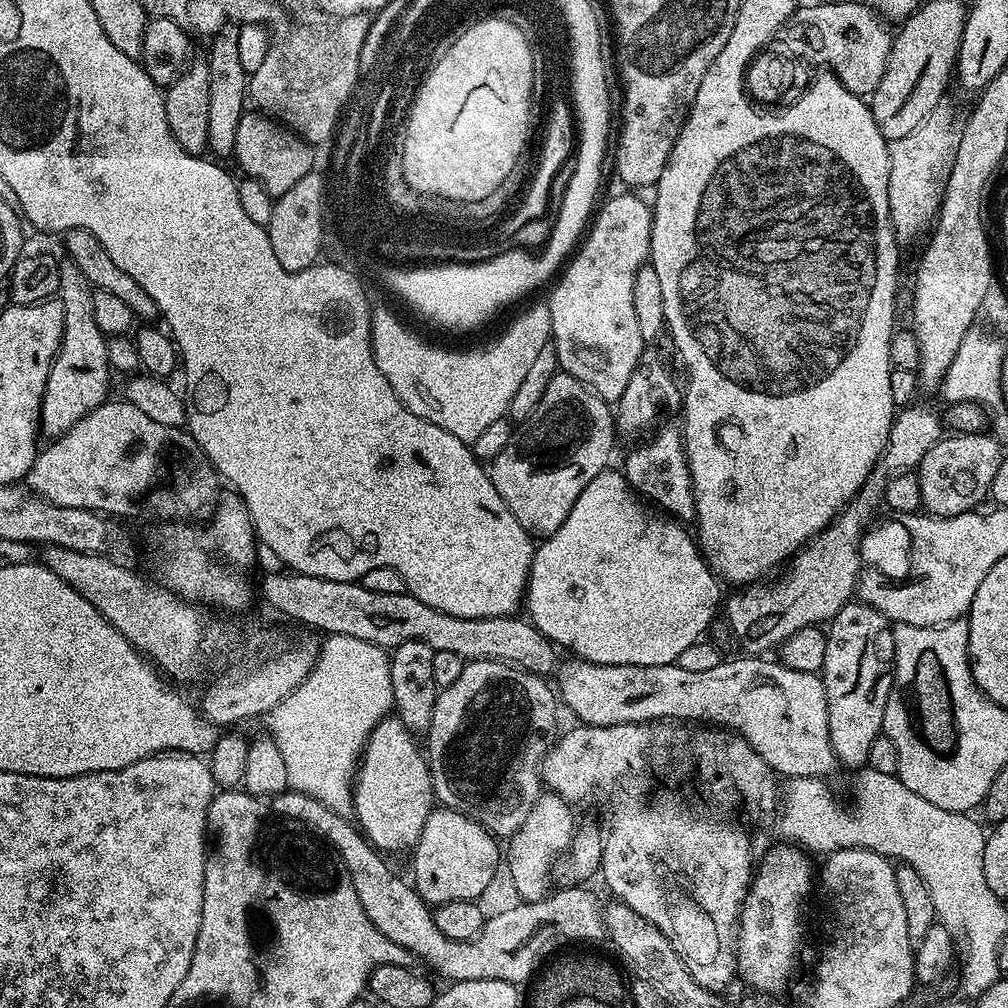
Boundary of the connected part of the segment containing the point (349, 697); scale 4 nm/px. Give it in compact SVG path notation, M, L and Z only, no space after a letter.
M332 635L325 641L321 643L315 666L306 682L268 713L266 730L285 759L289 789L313 797L339 816L349 819L354 812L352 790L360 758L374 726L393 709L390 659L385 649L350 635Z

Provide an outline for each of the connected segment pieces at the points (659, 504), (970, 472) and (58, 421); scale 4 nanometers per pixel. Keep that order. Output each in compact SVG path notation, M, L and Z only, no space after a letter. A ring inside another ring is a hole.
M679 427L655 429L652 441L648 445L640 444L624 460L622 471L628 479L633 492L645 501L651 502L657 509L681 521L688 522L695 517L696 503L692 497L692 479L688 469L688 459L684 453L684 438Z
M987 431L945 435L922 458L918 466L922 486L922 508L930 516L957 516L981 507L991 490L999 464L1006 457L992 434Z
M67 256L59 259L59 284L56 298L63 306L63 337L60 339L60 349L56 353L50 374L47 376L43 406L40 411L41 433L48 435L48 438L60 436L90 410L104 403L109 395L108 382L112 378L112 371L109 366L107 337L93 320L93 294L94 289L86 274L74 265L73 260Z

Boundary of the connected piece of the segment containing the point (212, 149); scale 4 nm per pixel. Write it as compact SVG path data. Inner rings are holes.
M224 26L211 37L212 49L208 52L206 63L210 70L210 122L208 123L208 152L213 157L231 157L236 150L238 122L246 111L246 97L250 92L250 76L242 70L238 59L239 27Z

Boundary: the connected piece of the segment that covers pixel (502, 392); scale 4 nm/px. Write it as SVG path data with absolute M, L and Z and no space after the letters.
M540 302L528 308L493 344L485 348L468 348L465 352L455 352L452 348L435 348L427 344L420 336L415 336L392 312L372 313L372 353L378 362L378 370L390 382L390 390L398 394L398 398L418 418L426 418L426 422L434 422L434 426L442 426L454 438L471 442L490 426L490 422L498 422L507 413L518 385L523 381L534 358L541 352L552 338L552 315L547 303Z

